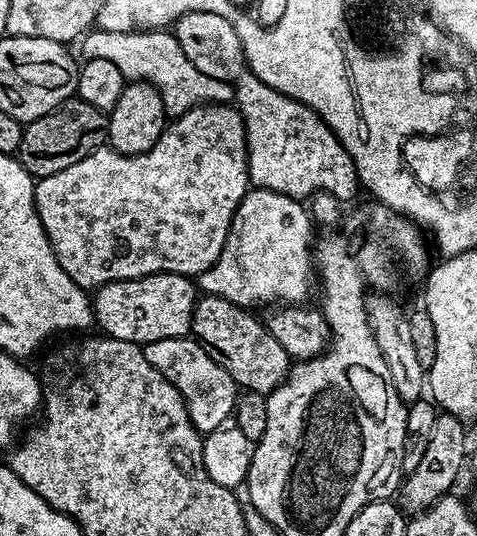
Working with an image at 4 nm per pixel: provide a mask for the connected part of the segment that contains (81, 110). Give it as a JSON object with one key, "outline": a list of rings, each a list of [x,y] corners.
{"outline":[[[75,95],[48,111],[48,115],[25,122],[16,156],[35,179],[56,175],[56,171],[64,171],[64,167],[72,167],[72,163],[80,163],[80,159],[92,151],[103,148],[107,144],[109,132],[109,116]]]}

